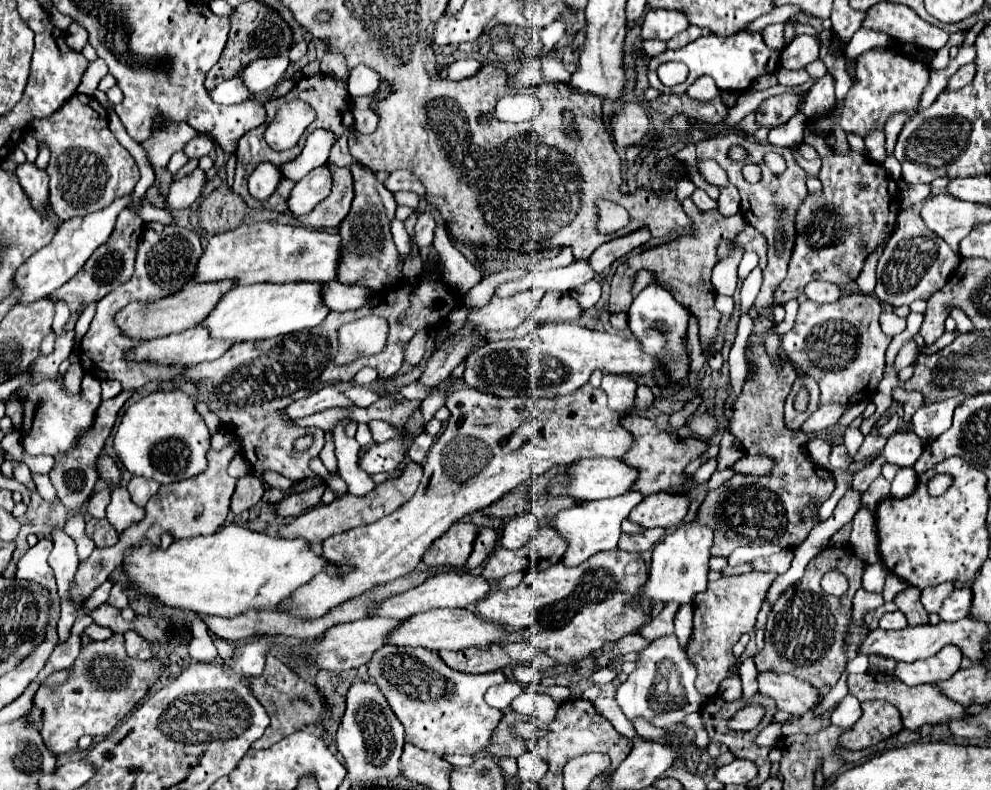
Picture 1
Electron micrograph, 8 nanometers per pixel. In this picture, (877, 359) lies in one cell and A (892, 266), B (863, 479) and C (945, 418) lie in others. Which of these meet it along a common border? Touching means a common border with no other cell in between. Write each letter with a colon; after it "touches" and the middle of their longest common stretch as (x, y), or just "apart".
A: touches (878, 299)
B: apart
C: apart

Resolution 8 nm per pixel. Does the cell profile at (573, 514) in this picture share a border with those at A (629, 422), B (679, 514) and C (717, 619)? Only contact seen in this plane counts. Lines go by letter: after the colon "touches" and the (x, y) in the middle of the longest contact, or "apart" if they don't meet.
A: touches (639, 491)
B: touches (635, 506)
C: apart

